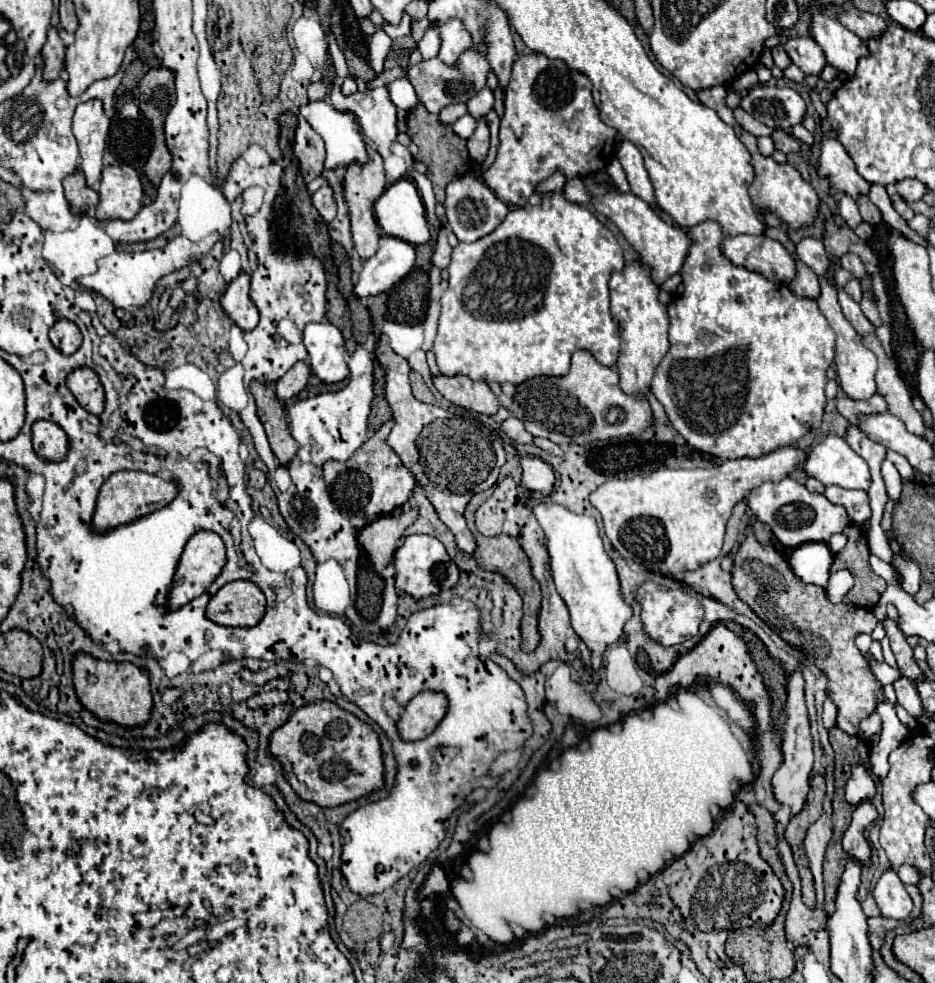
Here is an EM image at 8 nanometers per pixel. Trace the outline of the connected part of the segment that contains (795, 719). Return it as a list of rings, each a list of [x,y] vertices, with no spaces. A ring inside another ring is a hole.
[[[795,671],[789,677],[787,683],[787,703],[785,703],[785,721],[781,725],[783,739],[781,739],[781,753],[783,761],[779,769],[775,771],[771,785],[773,785],[773,795],[781,805],[791,807],[791,815],[797,815],[807,799],[809,793],[809,777],[811,777],[811,767],[813,767],[813,743],[811,743],[811,733],[809,733],[809,719],[807,719],[807,709],[805,709],[805,697],[803,697],[803,675],[801,671]]]

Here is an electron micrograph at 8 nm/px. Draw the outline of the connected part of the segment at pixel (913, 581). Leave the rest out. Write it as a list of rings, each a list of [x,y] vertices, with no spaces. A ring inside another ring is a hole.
[[[895,555],[893,559],[893,567],[903,575],[901,587],[915,595],[919,591],[919,567],[913,561],[903,561],[899,555]]]

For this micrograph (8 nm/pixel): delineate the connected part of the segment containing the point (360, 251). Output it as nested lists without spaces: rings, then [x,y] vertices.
[[[369,149],[369,163],[365,167],[347,167],[345,181],[343,181],[343,197],[349,209],[349,221],[351,221],[351,237],[353,237],[353,247],[361,259],[369,259],[377,251],[377,241],[379,241],[379,227],[373,217],[373,205],[377,197],[385,191],[387,181],[385,181],[385,171],[383,171],[383,159],[377,153],[377,149]]]

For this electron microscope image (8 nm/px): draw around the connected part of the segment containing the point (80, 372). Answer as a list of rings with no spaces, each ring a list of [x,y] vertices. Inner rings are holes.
[[[75,369],[67,377],[67,387],[77,399],[77,403],[91,415],[101,415],[105,407],[103,385],[91,369]]]

